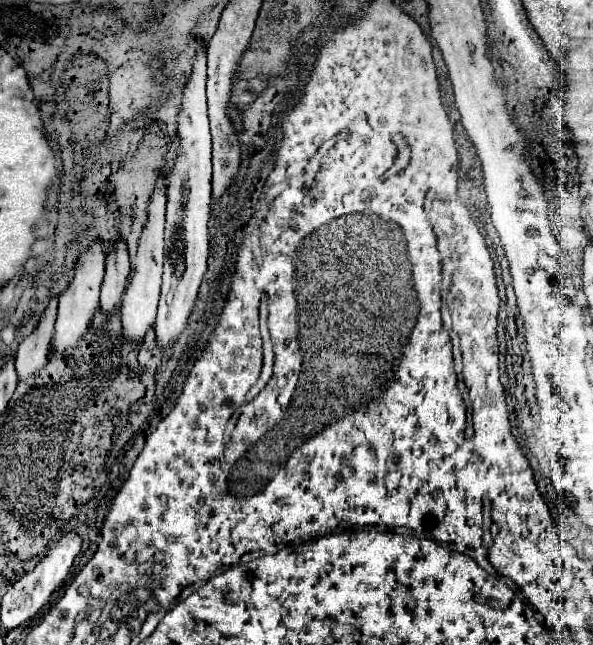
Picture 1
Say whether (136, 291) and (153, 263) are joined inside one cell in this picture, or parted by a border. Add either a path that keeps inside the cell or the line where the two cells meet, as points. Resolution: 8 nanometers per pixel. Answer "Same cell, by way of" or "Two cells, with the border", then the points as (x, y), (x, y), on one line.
Same cell, by way of (144, 276)

